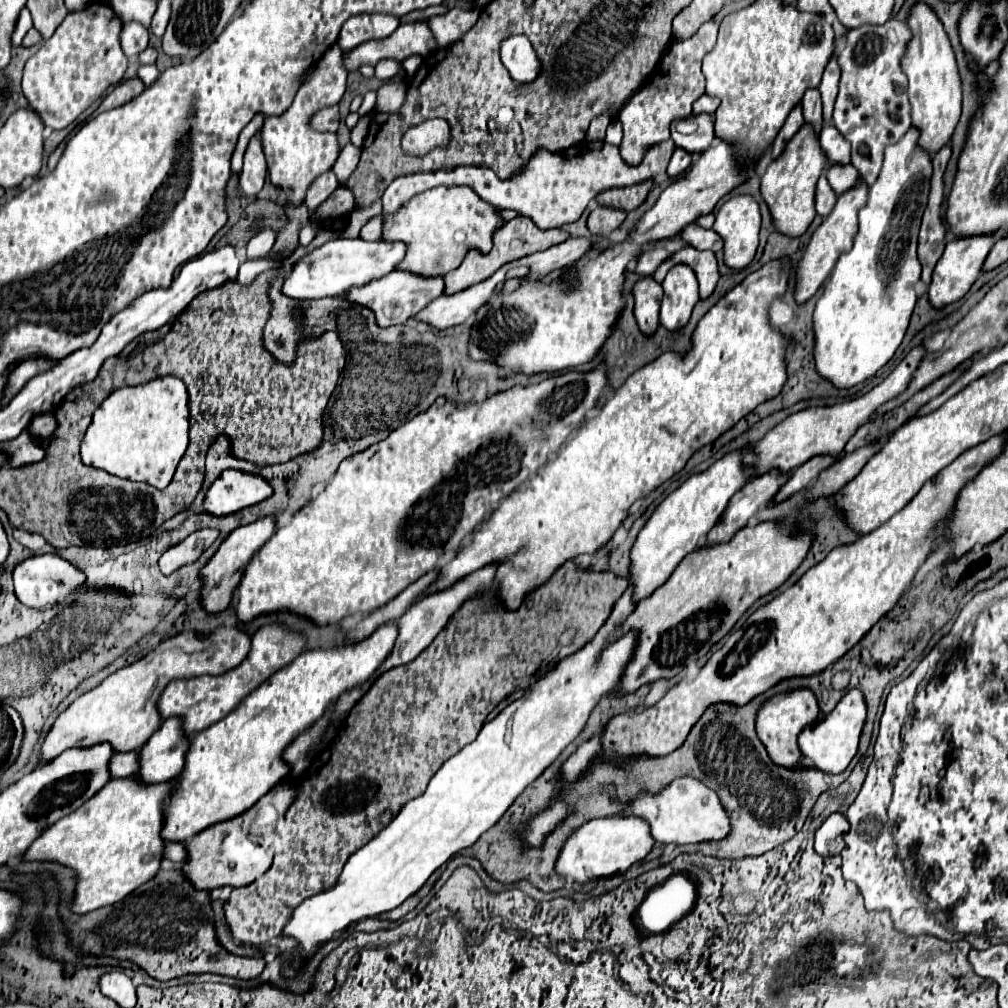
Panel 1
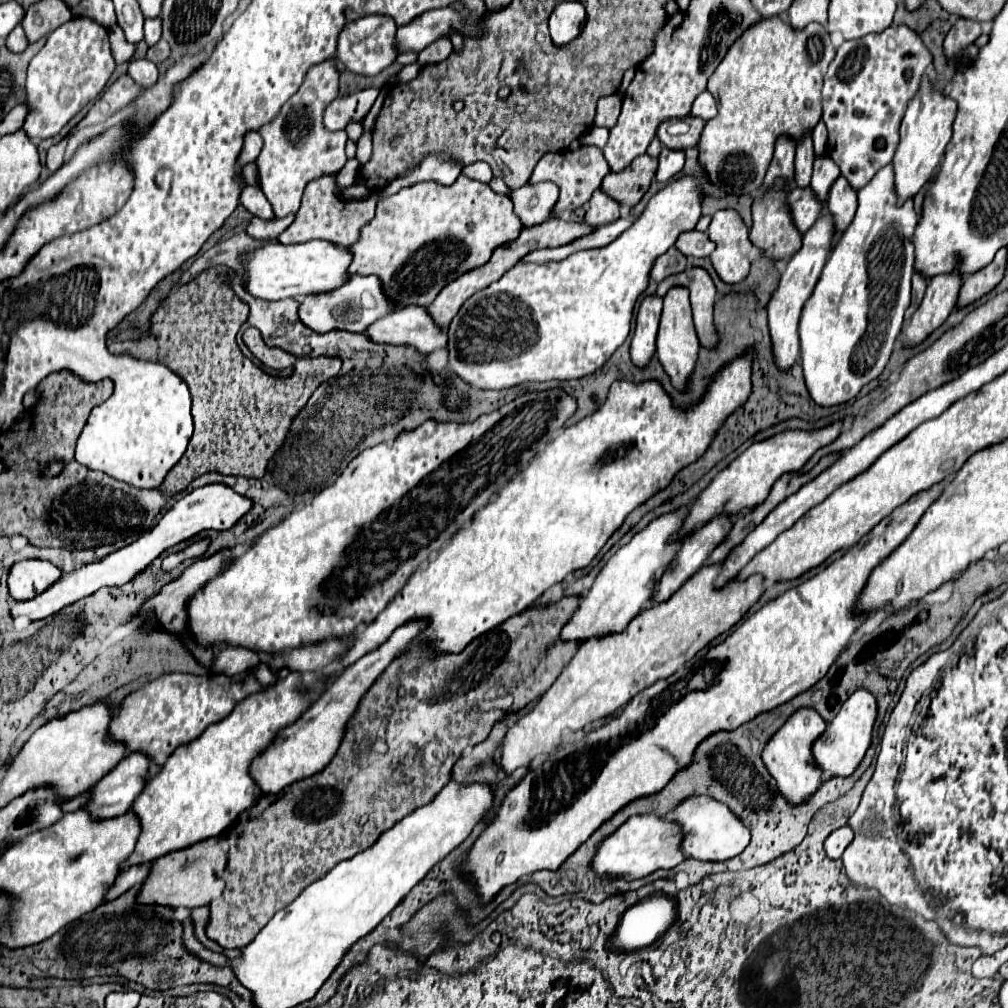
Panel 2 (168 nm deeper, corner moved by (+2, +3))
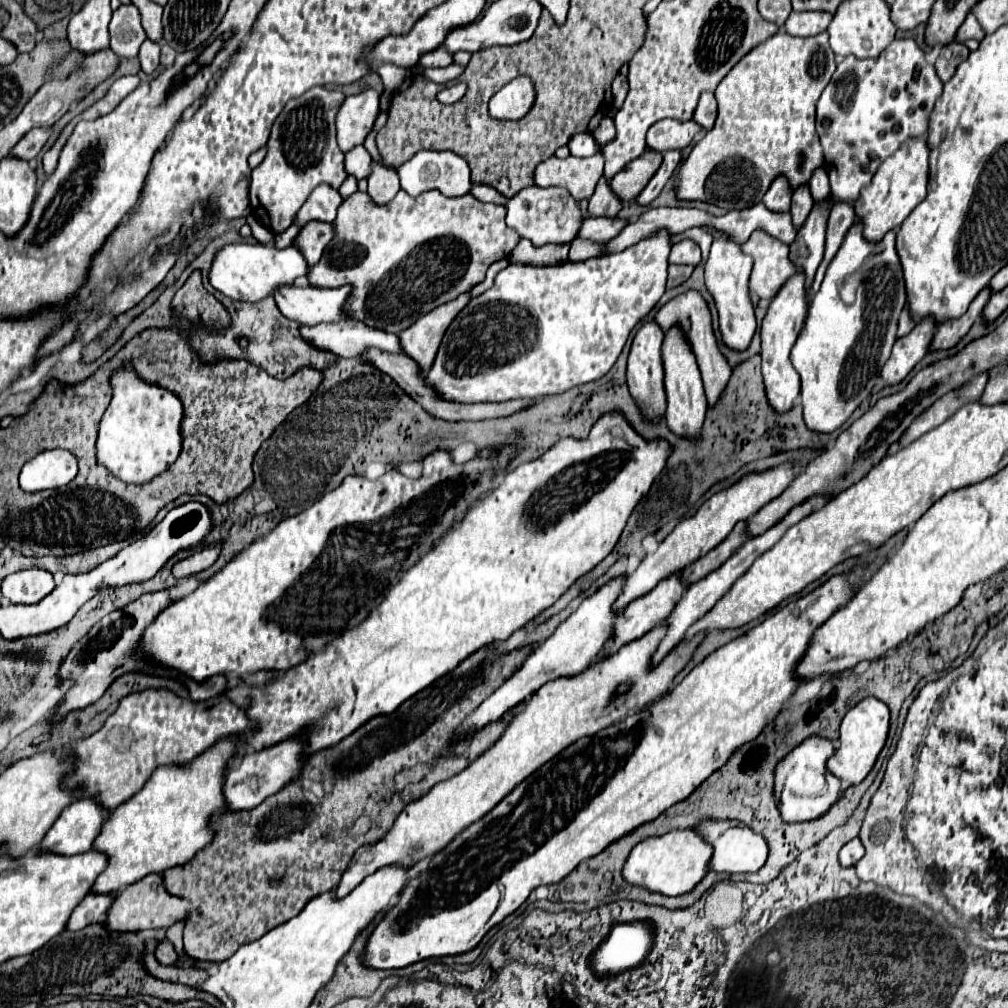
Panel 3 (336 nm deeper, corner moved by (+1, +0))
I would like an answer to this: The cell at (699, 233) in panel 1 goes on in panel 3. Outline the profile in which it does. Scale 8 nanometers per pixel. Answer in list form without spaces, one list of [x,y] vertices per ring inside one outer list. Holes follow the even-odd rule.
[[[681,240],[673,246],[671,256],[669,256],[671,264],[691,264],[697,266],[701,264],[701,250],[699,244],[693,240]]]

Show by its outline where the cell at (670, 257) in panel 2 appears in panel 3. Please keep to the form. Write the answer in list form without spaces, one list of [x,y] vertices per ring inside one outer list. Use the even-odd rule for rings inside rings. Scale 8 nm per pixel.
[[[669,264],[669,278],[667,278],[667,288],[675,288],[679,284],[683,284],[693,272],[693,266],[675,266]]]

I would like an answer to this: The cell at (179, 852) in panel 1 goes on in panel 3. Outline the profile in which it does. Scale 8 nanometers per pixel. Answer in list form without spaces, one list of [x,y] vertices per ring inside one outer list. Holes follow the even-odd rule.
[[[87,894],[81,906],[77,906],[75,914],[71,914],[67,922],[67,930],[81,930],[87,924],[105,920],[109,908],[113,904],[113,894]]]

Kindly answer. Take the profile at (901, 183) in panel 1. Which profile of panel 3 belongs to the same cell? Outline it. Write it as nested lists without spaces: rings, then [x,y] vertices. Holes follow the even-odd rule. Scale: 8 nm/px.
[[[855,222],[849,228],[849,232],[845,234],[845,240],[843,240],[839,252],[835,254],[833,262],[829,264],[823,284],[809,304],[809,312],[807,312],[803,330],[791,348],[791,362],[801,376],[801,402],[803,402],[803,418],[805,418],[807,428],[811,428],[815,432],[837,430],[853,414],[853,410],[873,392],[875,382],[881,374],[881,368],[887,362],[887,358],[891,356],[891,346],[897,340],[897,320],[901,316],[905,302],[907,302],[905,280],[903,280],[901,260],[895,250],[895,230],[889,230],[877,242],[869,242],[863,236],[861,222]],[[855,272],[861,272],[863,278],[857,288],[855,302],[851,306],[847,306],[837,298],[837,292],[843,286],[845,278]]]

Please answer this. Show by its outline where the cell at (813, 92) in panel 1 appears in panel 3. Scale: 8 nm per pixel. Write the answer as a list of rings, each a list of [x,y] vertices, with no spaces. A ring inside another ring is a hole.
[[[809,184],[797,186],[793,192],[793,202],[791,202],[791,214],[793,214],[793,222],[797,222],[797,228],[801,226],[801,222],[805,222],[811,206],[813,206],[813,196],[809,190]]]

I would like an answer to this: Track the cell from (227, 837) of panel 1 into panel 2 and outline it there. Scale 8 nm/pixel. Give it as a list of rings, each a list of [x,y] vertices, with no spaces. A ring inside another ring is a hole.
[[[208,839],[204,843],[196,843],[184,851],[168,853],[152,863],[152,873],[148,873],[148,879],[138,889],[136,901],[144,905],[162,905],[162,907],[202,907],[210,905],[212,899],[222,895],[224,883],[214,875],[214,871],[224,867],[224,859],[220,859],[220,841]]]

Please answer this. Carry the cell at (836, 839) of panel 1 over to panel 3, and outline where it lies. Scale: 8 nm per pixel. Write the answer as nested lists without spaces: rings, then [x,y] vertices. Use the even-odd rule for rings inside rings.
[[[859,838],[849,840],[849,842],[839,850],[839,862],[841,862],[841,866],[853,866],[853,864],[863,856],[863,852],[865,852],[865,848],[863,848],[863,844],[861,844]]]

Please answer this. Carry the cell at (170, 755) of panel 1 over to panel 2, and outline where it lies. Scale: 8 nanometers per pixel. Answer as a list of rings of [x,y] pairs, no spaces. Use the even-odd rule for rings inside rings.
[[[132,753],[90,789],[90,799],[82,807],[92,819],[120,817],[130,809],[148,777],[150,759],[142,753]]]

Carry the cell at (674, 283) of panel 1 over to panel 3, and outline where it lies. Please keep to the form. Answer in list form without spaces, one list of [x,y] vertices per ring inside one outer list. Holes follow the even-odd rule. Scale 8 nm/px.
[[[671,326],[665,332],[661,356],[663,356],[663,366],[665,366],[665,392],[667,392],[665,418],[667,418],[667,424],[679,436],[697,436],[701,432],[701,426],[703,426],[707,398],[705,398],[697,358],[693,358],[695,354],[693,354],[691,342],[685,336],[685,330],[681,326]]]

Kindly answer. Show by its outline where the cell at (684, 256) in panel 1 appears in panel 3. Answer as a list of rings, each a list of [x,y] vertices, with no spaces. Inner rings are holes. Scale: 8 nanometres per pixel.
[[[687,290],[683,294],[675,296],[673,300],[669,300],[667,304],[663,304],[659,308],[659,312],[655,314],[655,320],[663,330],[669,330],[669,326],[673,326],[673,324],[685,326],[685,330],[689,334],[689,342],[691,342],[691,346],[695,350],[695,356],[697,356],[697,364],[699,364],[699,370],[701,370],[707,402],[709,402],[709,406],[713,406],[713,402],[717,402],[721,390],[725,388],[725,382],[729,380],[731,366],[729,366],[727,358],[721,354],[721,350],[719,350],[719,344],[717,344],[715,332],[713,332],[711,310],[709,310],[709,304],[705,302],[705,298],[701,296],[701,292],[699,290]]]

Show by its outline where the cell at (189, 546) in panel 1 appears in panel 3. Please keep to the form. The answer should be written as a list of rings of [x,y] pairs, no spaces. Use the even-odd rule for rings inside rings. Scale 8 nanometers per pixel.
[[[211,546],[211,548],[205,548],[185,560],[179,560],[175,566],[173,566],[173,576],[175,578],[185,578],[185,576],[191,576],[191,574],[197,574],[205,568],[209,568],[219,556],[219,548]]]

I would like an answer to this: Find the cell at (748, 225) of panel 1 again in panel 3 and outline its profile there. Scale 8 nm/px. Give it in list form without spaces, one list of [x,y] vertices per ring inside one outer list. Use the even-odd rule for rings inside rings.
[[[719,236],[711,244],[709,258],[705,262],[705,284],[713,294],[717,312],[719,312],[719,330],[723,342],[735,350],[745,350],[755,334],[755,310],[749,296],[749,276],[753,260],[743,254],[741,246],[731,238]]]

